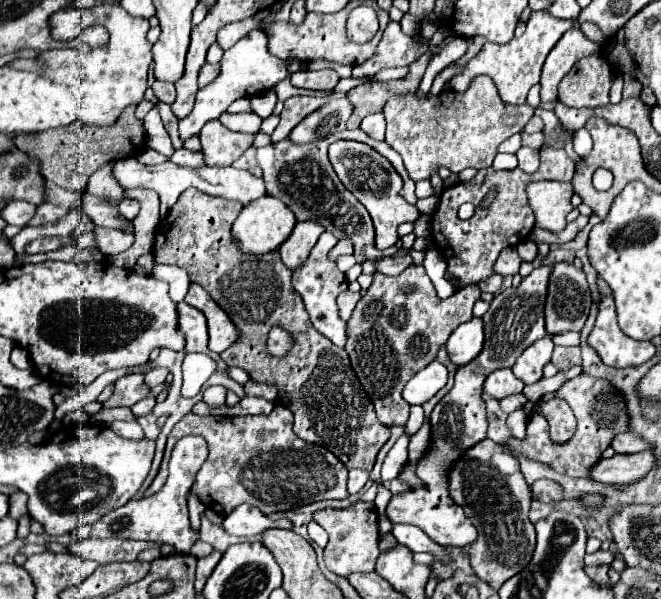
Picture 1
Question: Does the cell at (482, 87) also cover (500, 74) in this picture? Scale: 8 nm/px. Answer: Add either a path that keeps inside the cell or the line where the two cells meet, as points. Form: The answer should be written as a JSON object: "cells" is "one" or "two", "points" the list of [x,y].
{"cells":"two","points":[[452,90],[457,91],[457,93],[464,93],[469,89],[475,78],[488,76],[496,86],[499,98],[504,103],[517,106],[526,104]]}

